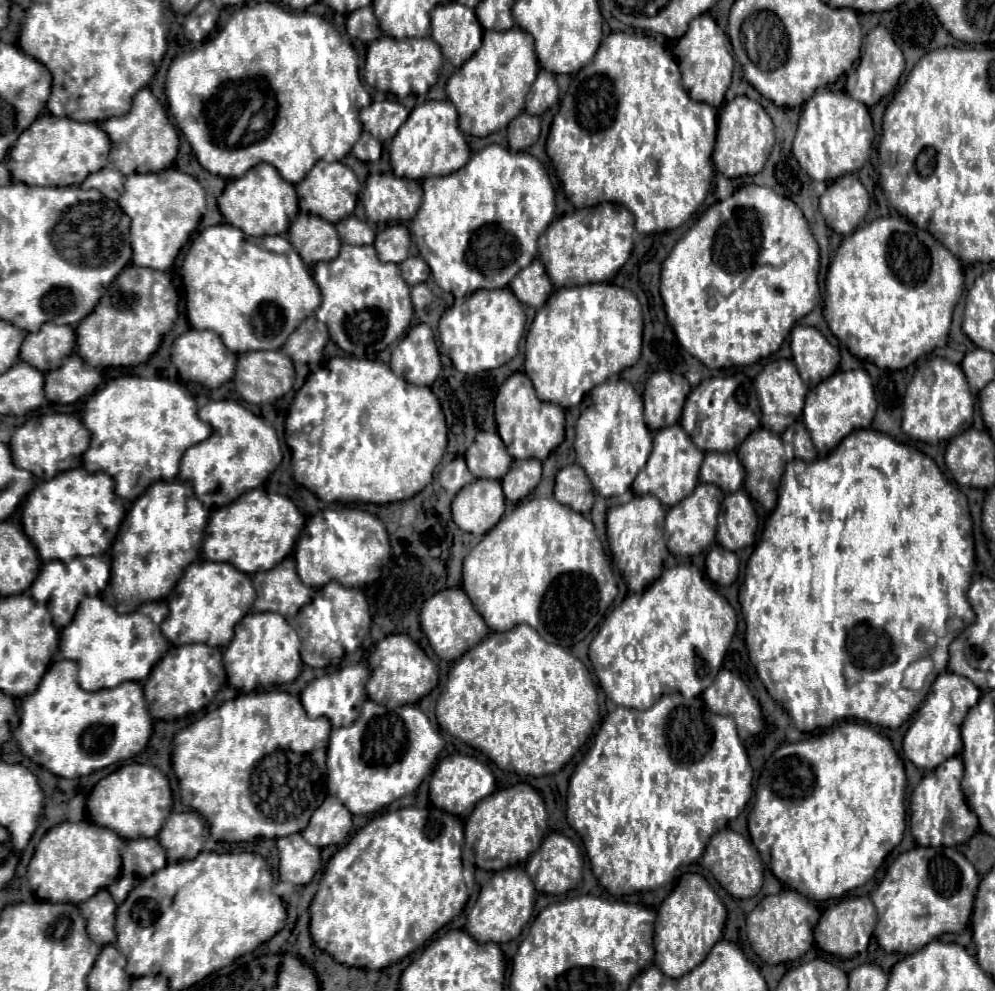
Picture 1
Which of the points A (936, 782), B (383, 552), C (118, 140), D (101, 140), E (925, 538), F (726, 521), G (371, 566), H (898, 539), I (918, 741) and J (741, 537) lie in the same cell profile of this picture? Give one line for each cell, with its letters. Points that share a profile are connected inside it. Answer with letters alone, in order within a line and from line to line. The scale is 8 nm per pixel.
A
B G
C
D
E H
F J
I

